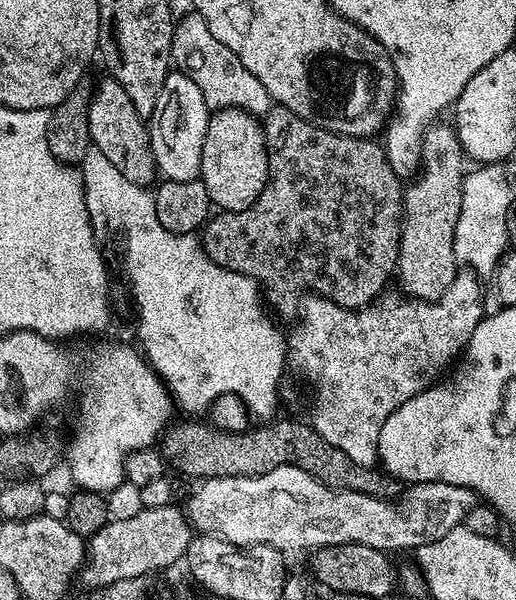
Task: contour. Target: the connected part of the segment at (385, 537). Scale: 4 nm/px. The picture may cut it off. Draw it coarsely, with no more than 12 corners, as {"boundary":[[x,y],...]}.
{"boundary":[[303,468],[206,478],[194,531],[282,552],[415,552],[464,523],[471,488],[396,498]]}

